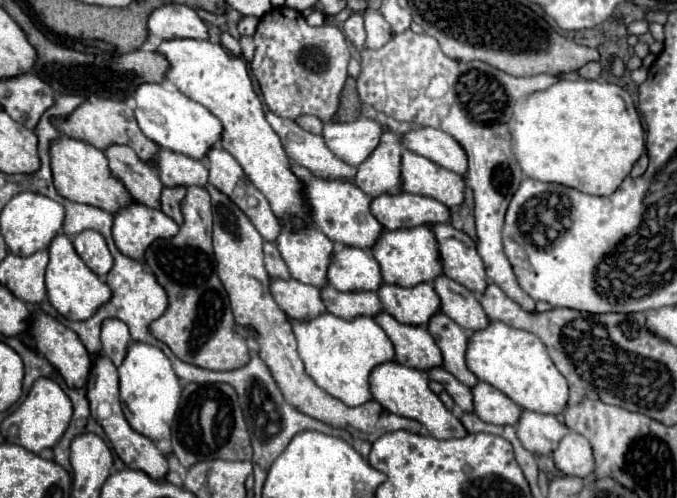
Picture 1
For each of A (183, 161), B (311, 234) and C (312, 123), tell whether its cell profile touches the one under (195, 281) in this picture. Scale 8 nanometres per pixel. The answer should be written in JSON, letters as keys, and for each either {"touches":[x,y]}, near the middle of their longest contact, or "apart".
{"A":{"touches":[196,185]},"B":"apart","C":"apart"}

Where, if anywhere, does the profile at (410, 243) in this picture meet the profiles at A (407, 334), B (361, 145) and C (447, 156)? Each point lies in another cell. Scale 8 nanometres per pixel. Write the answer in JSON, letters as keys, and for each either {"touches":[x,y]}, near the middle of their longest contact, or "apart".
{"A":"apart","B":"apart","C":"apart"}

